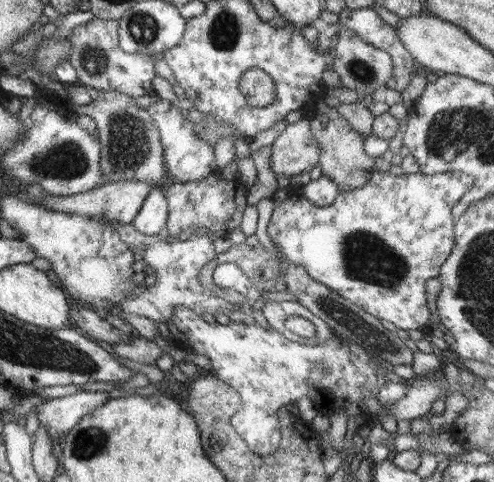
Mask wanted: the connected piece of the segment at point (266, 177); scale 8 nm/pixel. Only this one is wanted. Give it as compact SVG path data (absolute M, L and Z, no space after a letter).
M270 148L266 152L255 150L251 153L257 170L257 180L254 192L248 193L248 204L256 205L262 198L272 199L277 191L276 183L278 175L270 168Z

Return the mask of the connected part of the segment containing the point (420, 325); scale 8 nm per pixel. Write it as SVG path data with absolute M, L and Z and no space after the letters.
M376 170L371 174L370 180L362 188L348 189L346 192L339 193L337 199L330 206L316 206L301 194L299 188L290 190L289 199L282 203L274 204L272 217L267 226L267 234L271 240L280 248L280 254L284 255L291 263L299 264L304 267L310 278L325 284L340 296L350 300L363 308L368 314L380 320L388 320L397 328L404 331L416 330L425 332L428 320L430 320L430 309L426 298L426 281L437 277L441 266L447 259L455 245L455 221L452 214L452 207L468 192L475 180L470 175L460 171L448 171L427 175L424 173L402 174L395 176L389 171Z

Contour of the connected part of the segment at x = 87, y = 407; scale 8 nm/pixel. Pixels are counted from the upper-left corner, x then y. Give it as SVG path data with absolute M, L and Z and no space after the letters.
M80 391L78 394L46 399L38 407L38 420L47 428L47 433L54 442L59 443L61 437L69 429L78 424L86 414L106 404L114 393L99 391Z

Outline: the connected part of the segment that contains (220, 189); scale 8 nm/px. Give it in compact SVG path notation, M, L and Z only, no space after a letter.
M213 174L200 180L173 183L166 188L165 197L169 206L166 232L176 237L196 226L197 229L208 228L217 236L228 237L231 215L236 210L236 192L242 186L238 180L230 181Z

